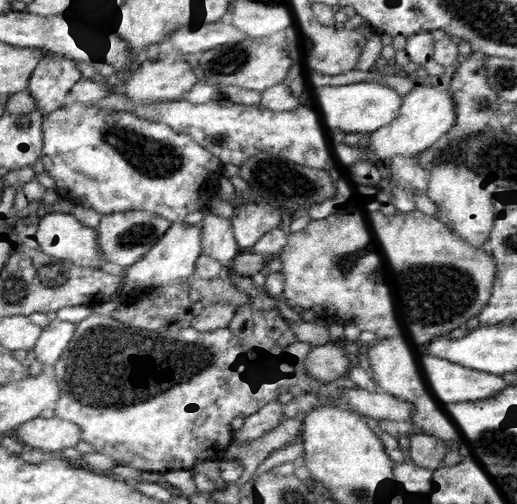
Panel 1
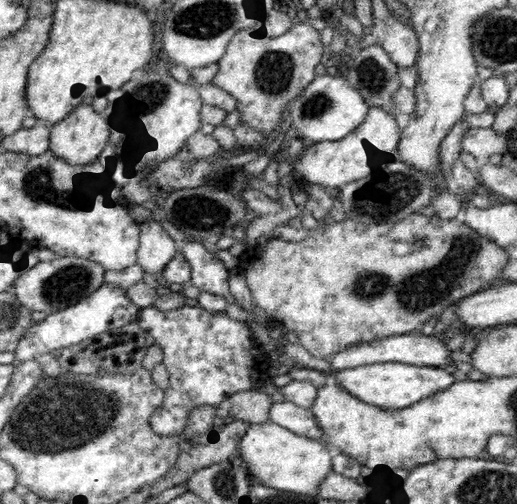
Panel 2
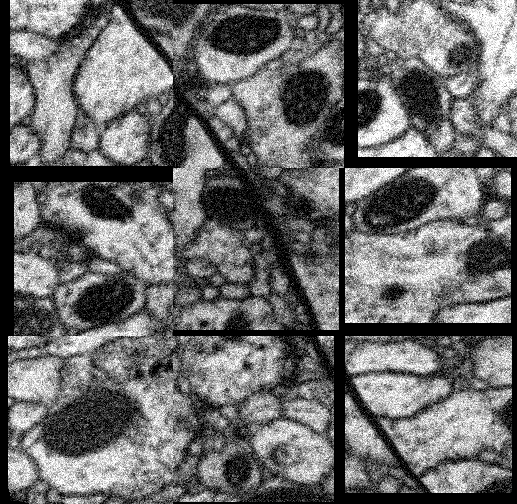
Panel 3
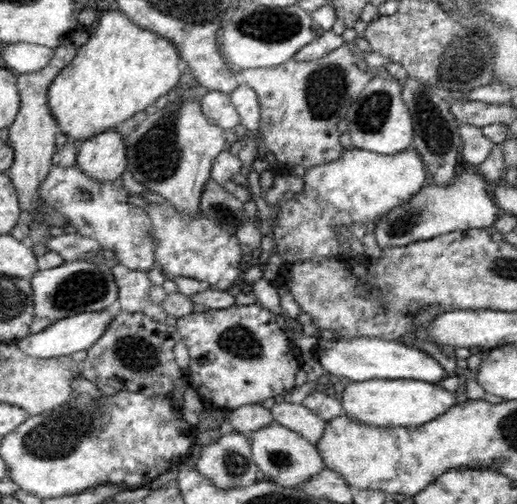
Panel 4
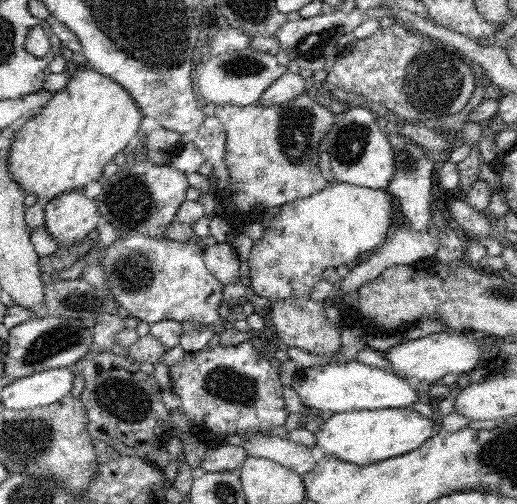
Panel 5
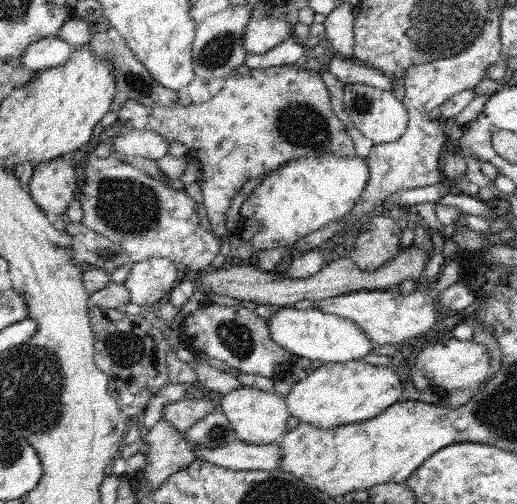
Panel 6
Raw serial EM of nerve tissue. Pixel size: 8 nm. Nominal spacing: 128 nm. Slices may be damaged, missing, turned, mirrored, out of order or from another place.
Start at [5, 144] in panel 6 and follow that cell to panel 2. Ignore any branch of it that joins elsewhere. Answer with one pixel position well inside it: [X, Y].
[99, 45]

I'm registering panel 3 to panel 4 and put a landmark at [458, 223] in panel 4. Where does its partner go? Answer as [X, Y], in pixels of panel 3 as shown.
[439, 211]

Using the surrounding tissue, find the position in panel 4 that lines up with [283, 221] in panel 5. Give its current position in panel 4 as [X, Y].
[307, 186]

